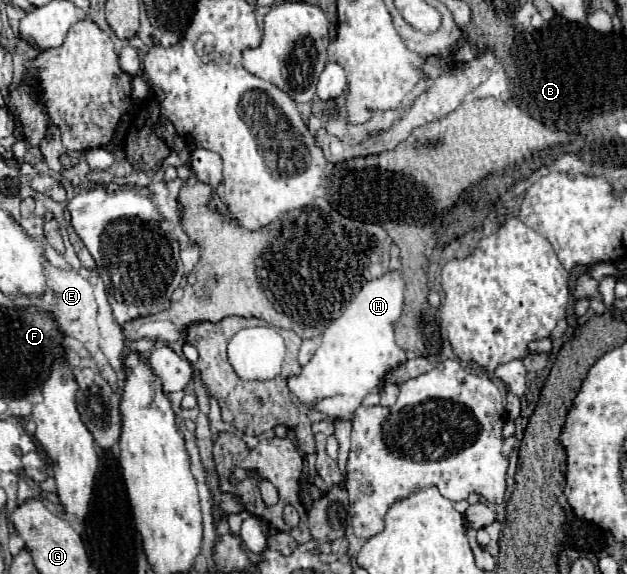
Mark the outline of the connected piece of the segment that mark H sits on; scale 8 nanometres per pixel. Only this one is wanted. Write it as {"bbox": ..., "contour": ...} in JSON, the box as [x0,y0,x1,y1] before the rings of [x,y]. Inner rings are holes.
{"bbox":[289,270,407,418],"contour":[[[399,270],[365,282],[345,312],[323,332],[323,344],[313,360],[303,366],[299,376],[289,378],[291,392],[303,404],[323,406],[319,410],[331,418],[353,418],[361,400],[371,392],[379,392],[385,372],[407,360],[405,352],[395,342],[393,330],[393,324],[403,314],[403,296],[405,278]]]}

